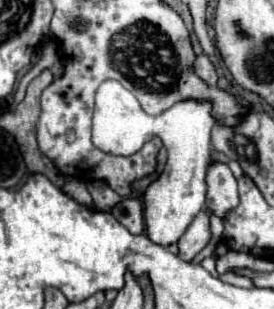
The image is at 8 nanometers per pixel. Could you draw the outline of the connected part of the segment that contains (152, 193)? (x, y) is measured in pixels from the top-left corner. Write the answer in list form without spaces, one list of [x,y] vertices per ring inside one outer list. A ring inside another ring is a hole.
[[[104,81],[96,91],[92,141],[98,149],[114,155],[130,156],[154,137],[162,139],[168,149],[164,173],[144,193],[146,235],[156,245],[168,247],[178,243],[192,219],[204,209],[206,169],[212,157],[210,131],[214,127],[210,109],[210,103],[204,101],[182,101],[160,115],[148,115],[142,111],[136,97],[118,81]]]

